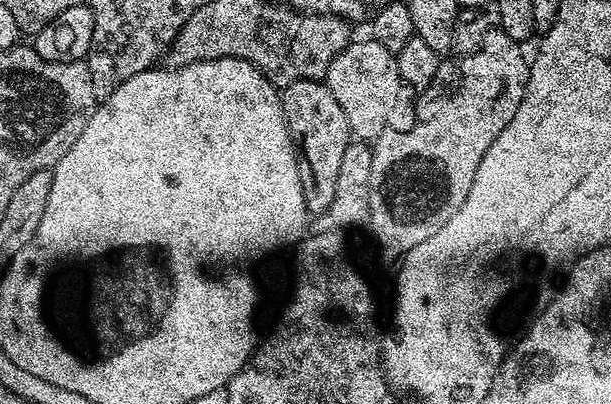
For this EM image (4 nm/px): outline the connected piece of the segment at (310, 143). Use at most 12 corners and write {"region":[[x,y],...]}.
{"region":[[320,80],[280,89],[310,213],[328,213],[347,114]]}

